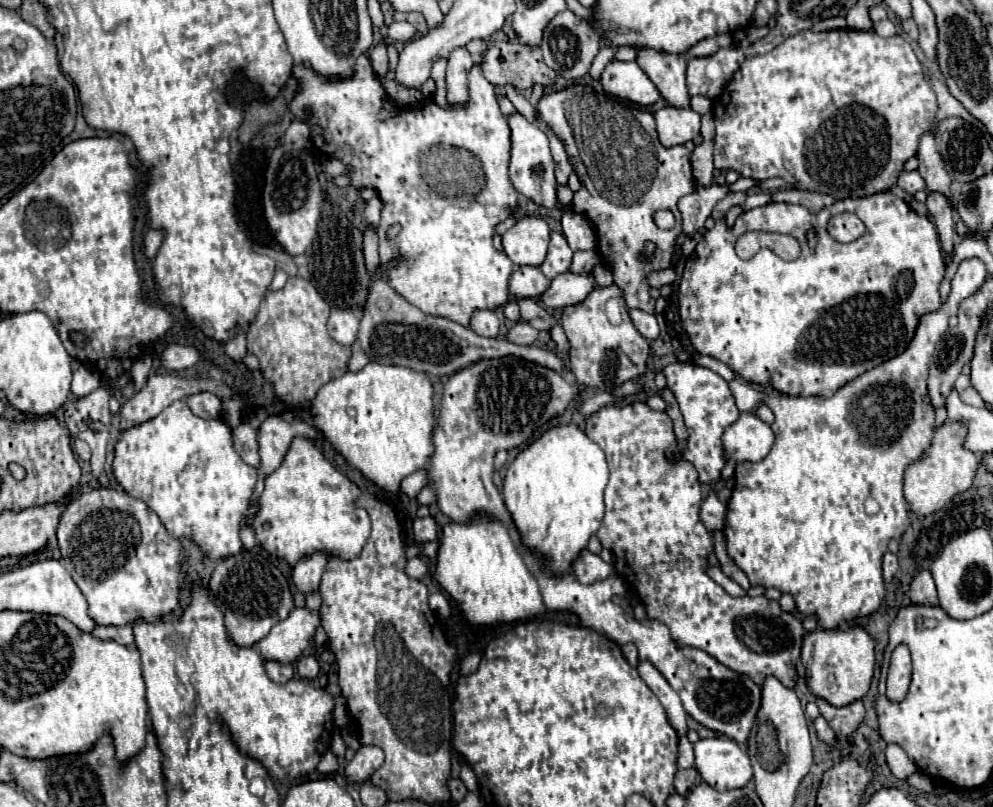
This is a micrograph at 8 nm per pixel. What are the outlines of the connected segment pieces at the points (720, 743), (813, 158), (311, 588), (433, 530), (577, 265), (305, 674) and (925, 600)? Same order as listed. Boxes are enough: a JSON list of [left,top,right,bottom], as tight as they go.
[[694,737,754,791],[712,29,938,199],[292,553,328,595],[414,517,438,543],[570,251,600,275],[296,655,320,679],[908,571,938,605]]

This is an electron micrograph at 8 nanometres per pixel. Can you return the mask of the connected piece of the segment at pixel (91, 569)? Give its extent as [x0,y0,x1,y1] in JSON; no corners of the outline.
[58,489,184,625]

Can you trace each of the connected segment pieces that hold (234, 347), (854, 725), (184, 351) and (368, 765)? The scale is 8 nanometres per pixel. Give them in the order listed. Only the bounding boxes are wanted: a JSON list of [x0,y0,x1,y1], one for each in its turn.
[[224,331,246,361],[816,699,866,737],[162,345,200,369],[344,745,384,783]]

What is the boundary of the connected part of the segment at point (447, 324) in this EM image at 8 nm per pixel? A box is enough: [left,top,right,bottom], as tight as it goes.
[348,227,568,375]

